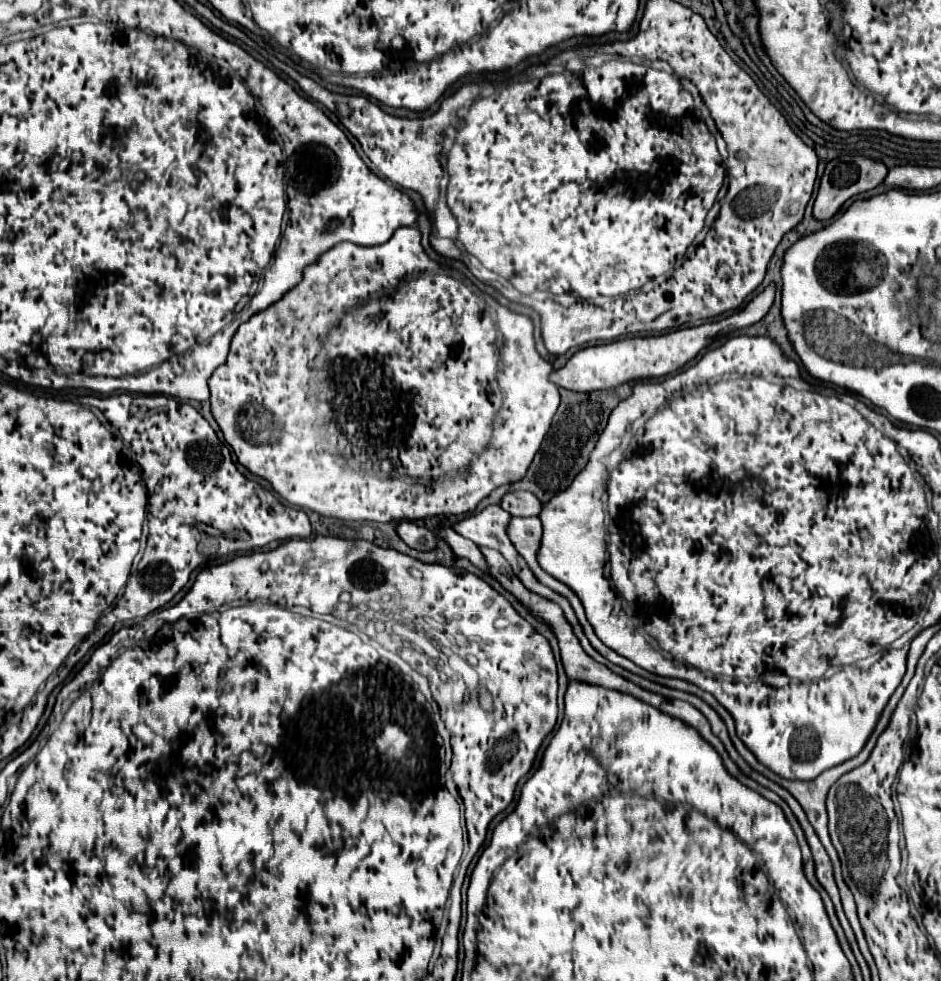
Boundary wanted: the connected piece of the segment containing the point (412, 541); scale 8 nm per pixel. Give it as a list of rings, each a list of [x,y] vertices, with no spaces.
[[[400,521],[396,525],[396,533],[400,535],[400,539],[408,547],[412,547],[416,551],[432,551],[436,547],[436,543],[438,543],[436,535],[430,529],[418,527],[412,521]]]

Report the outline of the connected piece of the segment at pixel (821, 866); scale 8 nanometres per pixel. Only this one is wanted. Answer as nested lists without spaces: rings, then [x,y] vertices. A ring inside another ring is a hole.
[[[814,859],[814,865],[816,865],[816,877],[818,877],[820,885],[826,889],[826,893],[830,895],[830,899],[834,903],[834,909],[836,909],[836,915],[844,913],[842,905],[840,905],[838,887],[836,887],[834,877],[832,877],[832,863],[830,863],[830,859]]]

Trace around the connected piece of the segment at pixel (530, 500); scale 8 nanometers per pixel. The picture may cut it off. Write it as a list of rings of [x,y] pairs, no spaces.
[[[512,491],[502,497],[500,507],[504,507],[504,511],[508,511],[510,515],[532,517],[532,515],[540,513],[542,503],[536,499],[536,495],[532,495],[528,491]]]

